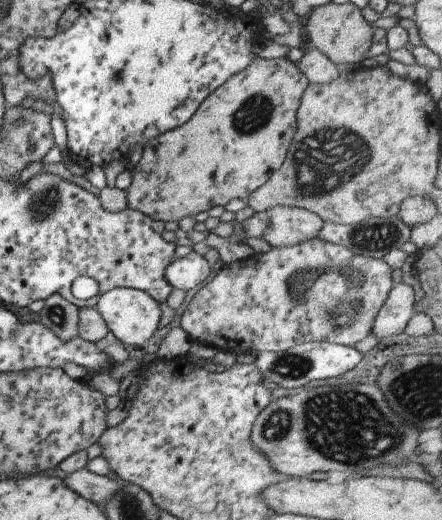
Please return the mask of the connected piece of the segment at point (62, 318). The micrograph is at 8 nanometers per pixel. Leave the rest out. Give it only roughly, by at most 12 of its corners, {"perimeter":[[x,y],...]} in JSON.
{"perimeter":[[59,294],[37,312],[60,340],[77,335],[77,306]]}

